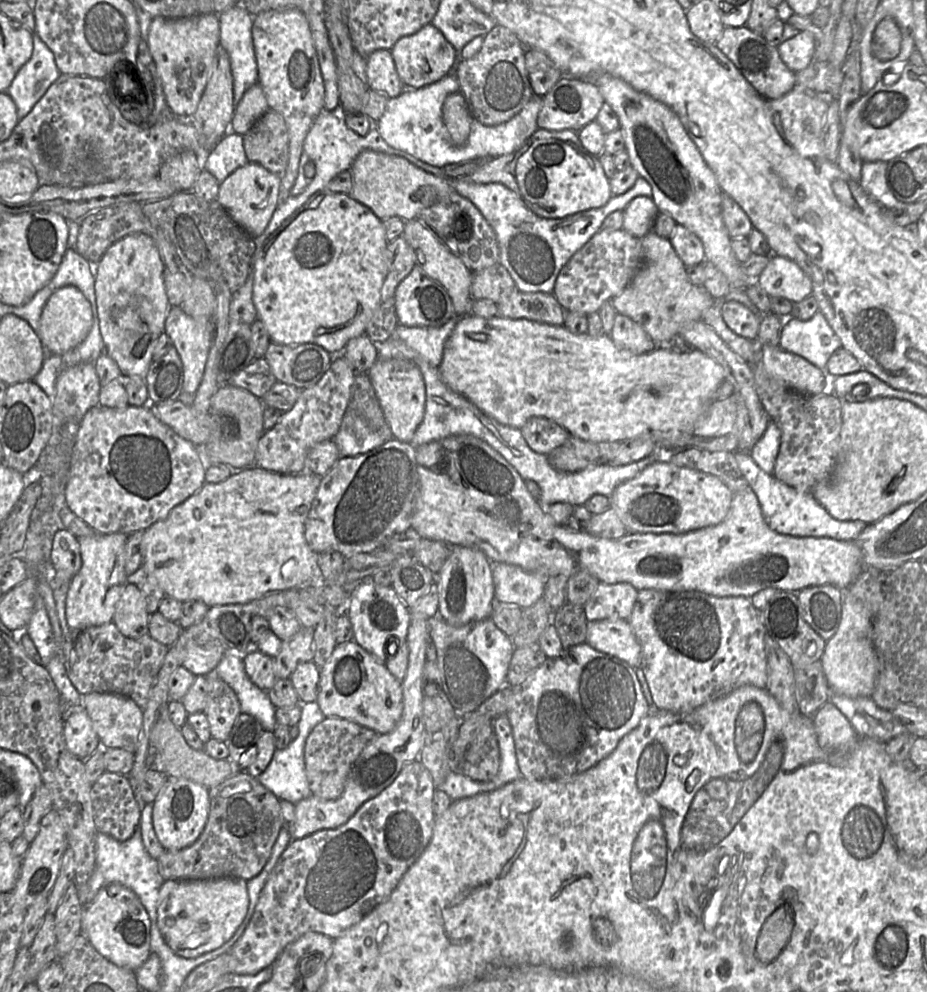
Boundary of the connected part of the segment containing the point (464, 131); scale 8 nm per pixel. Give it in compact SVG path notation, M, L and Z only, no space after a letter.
M461 91L446 97L442 118L452 143L456 146L464 145L470 133L473 116Z

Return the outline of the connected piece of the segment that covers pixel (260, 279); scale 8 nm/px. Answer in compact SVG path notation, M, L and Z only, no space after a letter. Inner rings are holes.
M320 191L299 209L297 209L281 226L275 230L265 242L261 252L257 252L254 260L253 303L260 319L273 343L296 346L300 344L316 344L329 353L342 351L350 340L366 333L366 329L375 316L381 299L381 289L388 273L388 240L381 219L371 209L353 199L350 195Z

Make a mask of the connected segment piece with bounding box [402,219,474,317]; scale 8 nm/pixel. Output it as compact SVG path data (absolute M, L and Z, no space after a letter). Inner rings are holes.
M419 219L406 221L402 236L415 252L416 265L422 268L432 280L437 281L447 290L452 300L456 317L469 315L474 300L471 294L473 273L462 260L453 254L436 233L426 227Z

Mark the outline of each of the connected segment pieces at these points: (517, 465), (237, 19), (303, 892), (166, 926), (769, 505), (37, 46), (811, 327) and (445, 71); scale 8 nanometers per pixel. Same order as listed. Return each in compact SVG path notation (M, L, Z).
M390 337L378 345L379 353L383 357L402 358L413 361L423 373L426 387L425 413L423 421L416 429L410 442L412 445L417 447L451 435L469 434L476 436L499 452L524 480L534 480L539 485L541 489L539 500L543 506L548 507L556 502L566 502L573 506L585 504L594 494L610 497L619 484L634 478L648 465L663 458L658 454L653 454L626 465L600 464L573 473L559 471L551 466L546 455L537 453L530 448L523 437L521 429L500 423L479 409L464 395L452 390L441 378L438 367L431 365L405 342L397 337Z
M239 1L218 14L219 45L227 52L237 105L245 91L257 82L258 72L252 40L252 15Z
M419 760L409 762L405 764L399 775L387 788L377 796L366 801L344 825L336 829L320 830L303 839L292 840L270 873L266 884L260 893L259 900L247 928L229 950L229 953L231 954L231 960L229 962L230 974L256 974L262 969L272 966L288 944L297 940L307 932L321 933L332 940L335 940L359 923L381 903L386 901L395 891L404 875L417 862L430 843L435 821L435 815L432 808L435 791L435 785L427 768Z
M243 879L168 880L159 892L158 927L174 953L184 958L196 958L228 941L244 920L248 906L247 881Z
M749 451L733 452L738 467L758 497L763 516L774 531L796 537L827 537L839 541L856 540L868 525L866 522L841 521L832 517L811 491L799 491L779 479L774 474L762 470Z
M35 31L32 33L32 56L20 68L7 90L16 105L18 120L30 113L50 85L61 75L53 52Z
M818 310L809 320L788 317L782 328L780 347L824 370L831 355L842 348L842 342Z
M426 24L416 33L400 38L390 49L390 52L405 89L428 86L450 74L456 65L458 55L442 32L432 24Z

